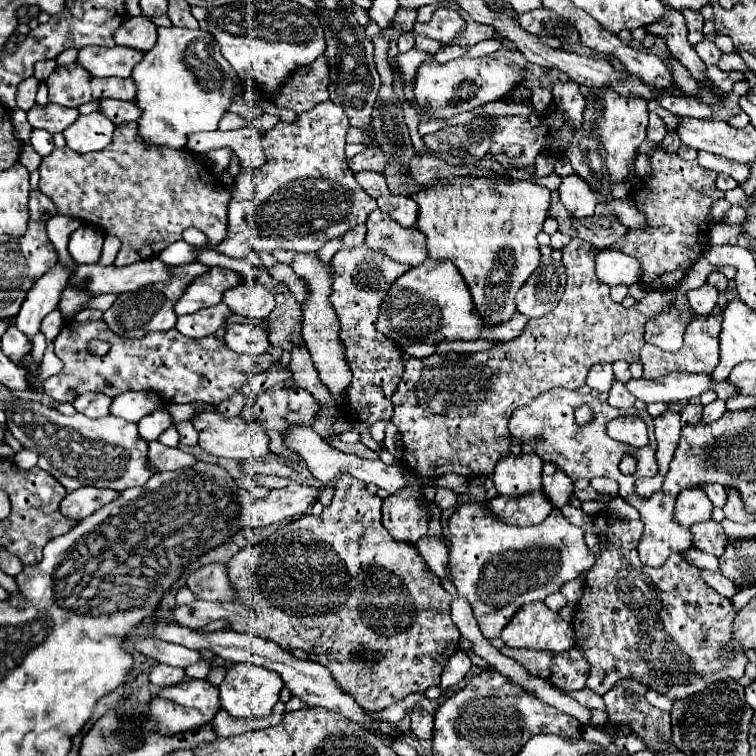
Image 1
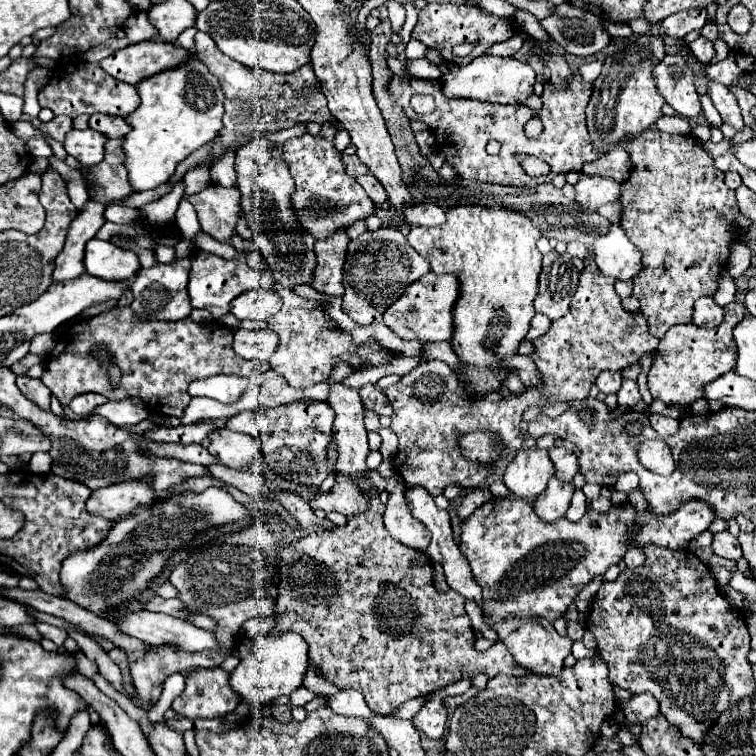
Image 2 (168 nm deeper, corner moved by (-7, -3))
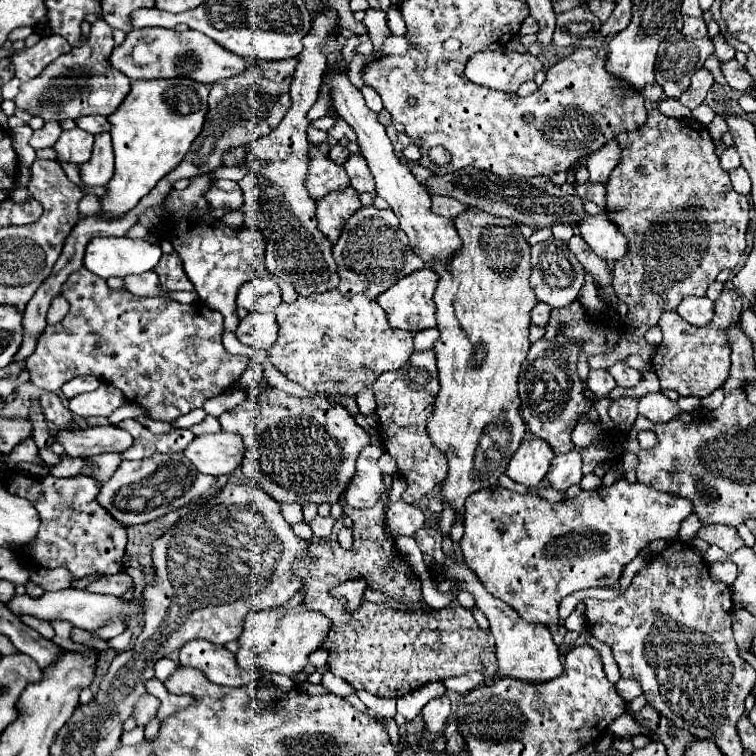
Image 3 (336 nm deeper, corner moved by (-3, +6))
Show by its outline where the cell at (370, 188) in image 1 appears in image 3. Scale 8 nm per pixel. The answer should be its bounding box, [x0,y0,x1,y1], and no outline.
[343,155,375,193]

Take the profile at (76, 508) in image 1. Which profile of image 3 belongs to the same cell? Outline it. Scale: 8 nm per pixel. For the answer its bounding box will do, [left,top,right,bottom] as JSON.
[97,453,217,527]

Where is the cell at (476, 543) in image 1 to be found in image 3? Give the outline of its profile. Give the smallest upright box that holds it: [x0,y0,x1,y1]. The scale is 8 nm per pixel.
[461,477,691,633]

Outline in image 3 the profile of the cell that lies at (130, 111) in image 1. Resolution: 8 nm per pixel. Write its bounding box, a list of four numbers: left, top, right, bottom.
[75,117,109,133]

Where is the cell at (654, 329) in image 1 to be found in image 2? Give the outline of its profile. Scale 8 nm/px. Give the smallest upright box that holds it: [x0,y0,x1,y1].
[621,130,747,340]

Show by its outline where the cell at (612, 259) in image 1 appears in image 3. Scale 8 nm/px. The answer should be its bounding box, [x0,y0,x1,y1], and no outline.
[579,213,627,261]

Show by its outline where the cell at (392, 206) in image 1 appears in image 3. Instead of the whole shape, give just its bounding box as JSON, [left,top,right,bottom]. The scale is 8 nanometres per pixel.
[431,195,469,217]

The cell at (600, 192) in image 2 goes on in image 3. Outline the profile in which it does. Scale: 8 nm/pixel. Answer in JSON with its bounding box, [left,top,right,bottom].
[587,139,623,183]

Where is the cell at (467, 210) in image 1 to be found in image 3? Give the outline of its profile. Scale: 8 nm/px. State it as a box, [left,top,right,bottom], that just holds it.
[427,207,539,519]

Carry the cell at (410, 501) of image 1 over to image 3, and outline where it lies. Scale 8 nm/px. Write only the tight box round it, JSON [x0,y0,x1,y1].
[387,499,425,535]

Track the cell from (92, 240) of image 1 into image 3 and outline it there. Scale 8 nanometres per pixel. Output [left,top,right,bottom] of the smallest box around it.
[85,233,163,279]

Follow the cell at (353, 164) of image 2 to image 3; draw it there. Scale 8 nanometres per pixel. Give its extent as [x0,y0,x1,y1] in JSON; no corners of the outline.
[315,143,349,165]

